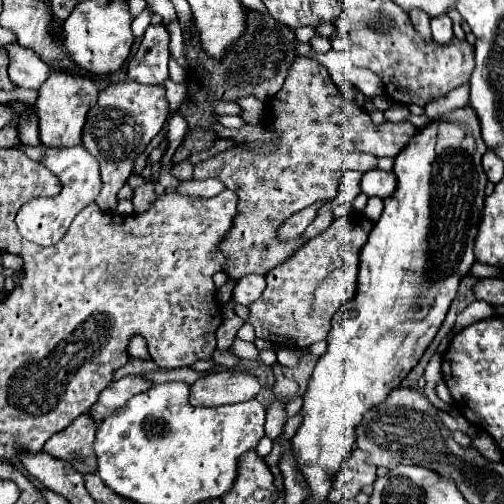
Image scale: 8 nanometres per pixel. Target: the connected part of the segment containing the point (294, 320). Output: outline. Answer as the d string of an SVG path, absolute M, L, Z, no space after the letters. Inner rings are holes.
M357 212L335 218L323 234L301 246L289 260L275 266L267 274L267 288L261 298L249 306L247 322L255 328L255 336L285 348L309 348L325 340L331 328L331 316L357 292L359 250L367 242L371 228L373 222ZM319 286L323 286L321 292L325 292L321 300L315 298Z

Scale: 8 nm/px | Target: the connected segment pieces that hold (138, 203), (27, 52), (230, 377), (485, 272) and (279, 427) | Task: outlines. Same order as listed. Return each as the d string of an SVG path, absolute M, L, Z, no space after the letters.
M153 182L139 186L135 190L135 196L133 196L133 212L145 212L147 210L147 204L151 204L153 198L155 198Z
M17 42L3 48L9 56L9 78L21 88L39 90L39 86L47 78L49 66L31 48L25 48Z
M231 370L213 372L191 386L189 402L195 406L225 406L253 400L261 382L251 374L231 374Z
M475 262L475 264L473 264L473 268L469 270L469 274L479 276L479 278L487 278L487 276L495 276L495 278L499 278L499 276L501 276L501 270L499 270L499 268L495 268L495 266L489 266L489 264Z
M281 400L273 402L271 408L267 410L267 422L265 422L265 434L275 440L283 434L283 424L285 424L285 404Z

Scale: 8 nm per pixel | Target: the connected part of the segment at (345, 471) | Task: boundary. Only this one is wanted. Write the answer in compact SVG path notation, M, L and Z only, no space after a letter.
M355 448L347 460L343 462L333 490L329 494L329 502L339 502L341 498L355 498L363 486L373 484L377 478L377 466L367 462L367 452Z

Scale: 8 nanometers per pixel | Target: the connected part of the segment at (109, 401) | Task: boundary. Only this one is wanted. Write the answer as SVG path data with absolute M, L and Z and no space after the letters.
M125 376L117 382L111 382L101 394L99 394L99 400L93 404L93 408L89 410L89 414L93 416L93 420L99 424L101 420L105 420L107 416L111 416L117 408L121 408L131 396L135 396L135 390L133 384L139 388L139 390L145 390L147 386L151 386L149 380L145 380L143 376Z

